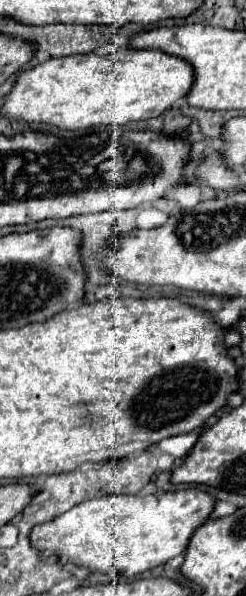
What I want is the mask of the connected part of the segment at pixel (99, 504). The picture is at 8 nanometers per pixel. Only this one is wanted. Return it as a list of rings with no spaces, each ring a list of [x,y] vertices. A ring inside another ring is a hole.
[[[198,488],[162,492],[158,496],[108,494],[76,504],[52,522],[36,526],[30,540],[34,548],[52,550],[62,562],[80,564],[92,572],[136,576],[184,554],[194,530],[210,518],[214,506],[216,498]]]

